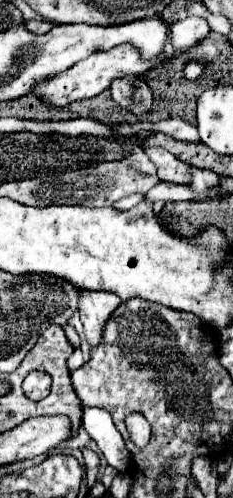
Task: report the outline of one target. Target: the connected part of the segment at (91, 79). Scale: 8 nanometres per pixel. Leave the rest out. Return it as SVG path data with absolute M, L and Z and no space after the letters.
M161 17L165 27L167 27L167 41L163 45L163 53L153 59L153 61L143 61L141 59L141 51L137 51L137 47L133 47L131 43L121 43L121 45L115 45L111 47L109 51L97 51L93 55L89 55L87 59L83 59L81 63L77 63L77 67L71 67L69 71L65 71L65 75L57 75L57 79L49 79L45 83L39 83L33 93L39 95L41 99L53 103L55 107L63 107L67 103L73 103L73 101L81 101L81 99L89 99L89 97L95 97L99 93L103 93L105 89L111 87L111 83L119 77L125 77L125 75L139 75L139 73L145 73L149 71L157 61L161 59L167 59L175 53L175 47L173 47L173 41L171 41L171 25L173 25L173 19L165 19Z

